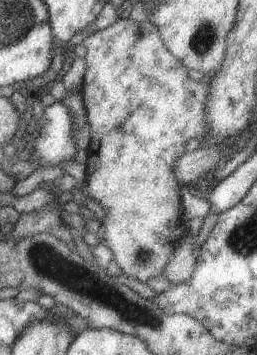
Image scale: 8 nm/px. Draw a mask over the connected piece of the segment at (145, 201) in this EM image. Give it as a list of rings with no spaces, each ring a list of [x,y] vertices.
[[[129,17],[119,19],[104,30],[100,28],[97,33],[89,36],[83,44],[88,48],[87,71],[83,87],[88,121],[91,124],[93,134],[92,142],[87,148],[89,156],[87,160],[87,164],[89,165],[88,192],[107,212],[104,223],[106,232],[103,242],[114,250],[116,268],[125,272],[130,278],[149,284],[154,278],[166,274],[171,259],[176,255],[178,248],[184,243],[185,237],[189,235],[190,225],[188,223],[189,220],[186,218],[181,194],[182,184],[176,175],[176,168],[178,160],[187,154],[187,142],[193,140],[193,138],[203,141],[206,137],[206,132],[210,131],[209,102],[211,93],[213,92],[212,85],[202,81],[195,81],[191,78],[191,74],[189,74],[190,68],[186,64],[183,64],[183,61],[167,46],[161,29],[153,21],[140,23],[129,19]]]

